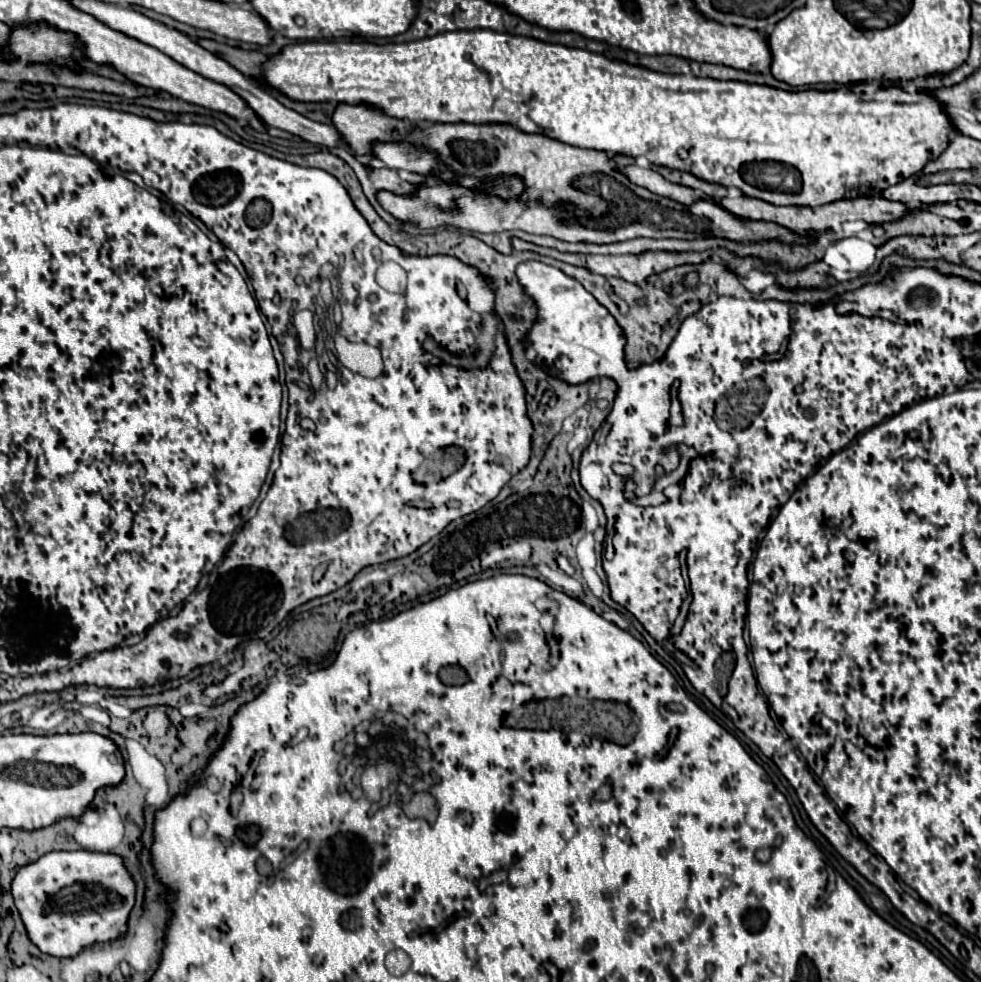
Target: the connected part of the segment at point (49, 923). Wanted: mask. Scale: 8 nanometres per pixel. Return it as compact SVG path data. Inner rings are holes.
M53 851L53 853L47 853L43 855L41 859L37 859L35 863L29 863L25 867L21 867L13 879L13 885L11 885L11 891L13 891L13 897L15 897L15 907L19 909L19 915L27 927L27 933L29 933L29 939L47 955L55 955L55 957L75 957L79 955L83 949L91 947L93 943L107 943L107 941L115 941L115 939L121 939L127 935L127 921L129 921L129 915L135 907L135 893L137 893L137 887L135 887L135 881L133 881L133 875L129 873L129 869L125 867L125 859L121 855L115 855L115 853L93 853L93 851Z

